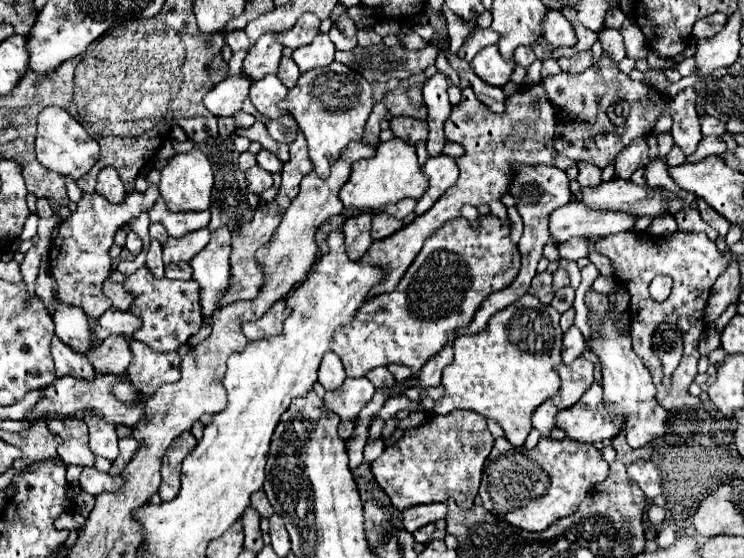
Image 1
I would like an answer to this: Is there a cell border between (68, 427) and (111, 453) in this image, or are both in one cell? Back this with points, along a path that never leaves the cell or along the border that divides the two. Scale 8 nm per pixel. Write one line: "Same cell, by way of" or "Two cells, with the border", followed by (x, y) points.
Two cells, with the border (80, 416), (83, 419), (83, 422), (88, 426), (88, 445), (91, 449), (91, 452), (93, 452), (93, 454), (95, 454), (96, 457)

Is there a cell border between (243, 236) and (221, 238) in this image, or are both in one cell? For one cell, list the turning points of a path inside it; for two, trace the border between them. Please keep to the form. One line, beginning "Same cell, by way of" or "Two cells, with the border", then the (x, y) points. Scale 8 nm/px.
Two cells, with the border (218, 309), (219, 298), (223, 296), (223, 294), (227, 291), (227, 286), (229, 285), (229, 280), (231, 279), (230, 257), (232, 252), (232, 231)

